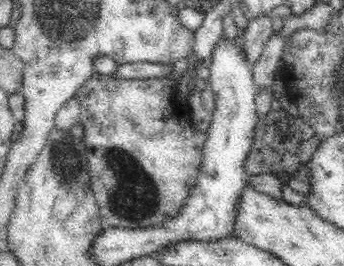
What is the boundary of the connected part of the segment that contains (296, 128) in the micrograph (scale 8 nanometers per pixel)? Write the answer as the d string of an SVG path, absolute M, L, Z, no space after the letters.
M270 110L266 115L256 117L252 145L246 153L246 161L242 166L247 177L274 174L283 182L287 182L293 173L298 171L298 166L311 159L318 146L318 138L314 136L314 130L298 115L287 115L285 110Z

